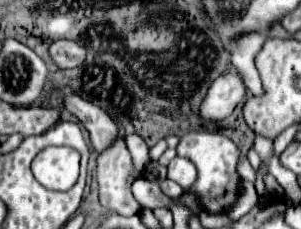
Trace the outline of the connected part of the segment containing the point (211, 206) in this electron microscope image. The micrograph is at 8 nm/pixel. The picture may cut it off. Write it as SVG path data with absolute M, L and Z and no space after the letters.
M202 129L202 131L190 131L182 135L176 151L180 157L190 159L198 169L198 179L190 191L194 191L200 197L202 207L208 213L226 213L232 207L238 193L240 177L236 173L236 163L238 163L240 149L228 137Z

